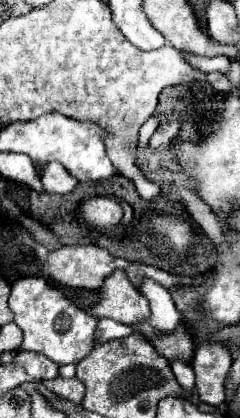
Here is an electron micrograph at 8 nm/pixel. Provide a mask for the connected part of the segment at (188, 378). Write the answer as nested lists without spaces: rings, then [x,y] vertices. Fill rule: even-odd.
[[[180,360],[170,362],[170,366],[172,366],[172,372],[174,372],[176,380],[180,384],[184,384],[184,388],[192,390],[194,388],[194,370],[192,370],[192,366],[186,364],[186,362],[180,362]]]

